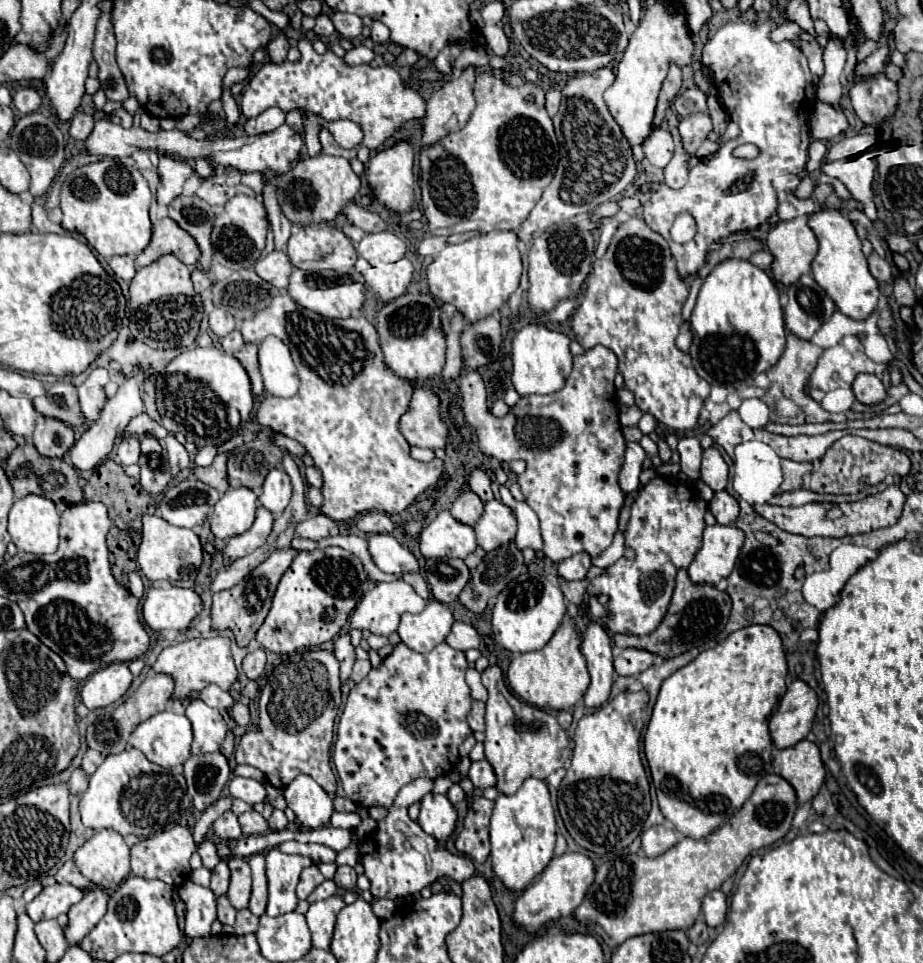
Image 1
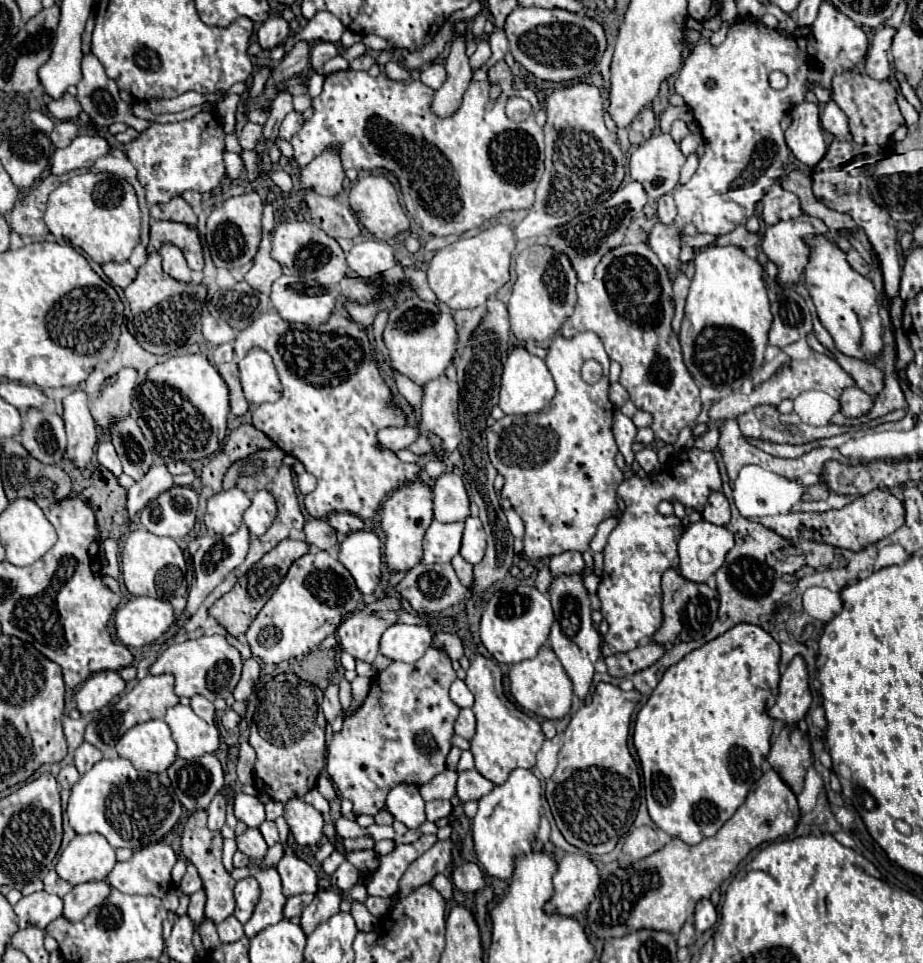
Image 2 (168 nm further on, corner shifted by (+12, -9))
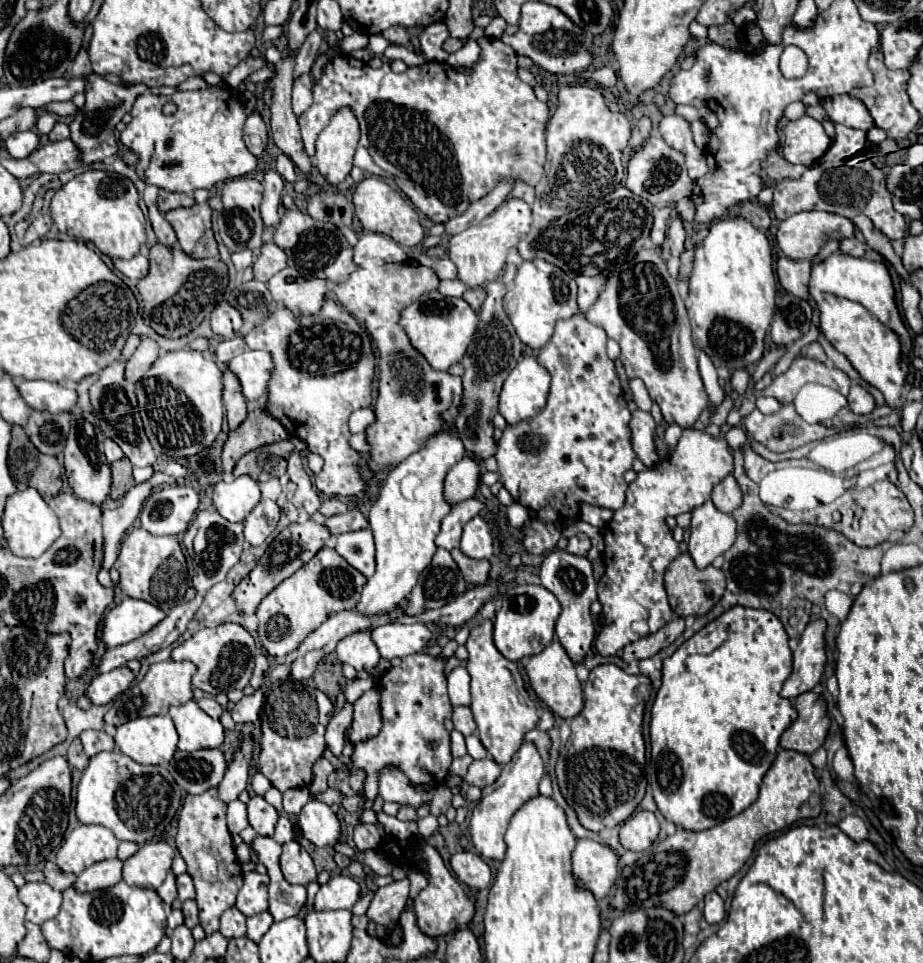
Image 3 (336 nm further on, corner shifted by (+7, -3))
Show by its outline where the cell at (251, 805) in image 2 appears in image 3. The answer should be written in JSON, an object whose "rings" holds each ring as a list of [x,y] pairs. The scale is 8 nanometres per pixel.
{"rings":[[[250,796],[248,800],[248,822],[250,826],[264,836],[272,836],[274,824],[278,820],[278,812],[270,806],[264,796]]]}

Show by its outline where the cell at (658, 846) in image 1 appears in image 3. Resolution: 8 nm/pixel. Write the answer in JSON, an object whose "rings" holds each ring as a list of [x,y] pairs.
{"rings":[[[636,812],[620,828],[620,844],[626,850],[646,850],[660,832],[660,824],[652,812]]]}

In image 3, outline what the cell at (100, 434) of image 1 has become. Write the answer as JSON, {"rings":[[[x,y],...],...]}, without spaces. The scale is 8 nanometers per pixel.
{"rings":[[[144,338],[140,344],[142,346],[138,346],[138,352],[134,352],[134,356],[126,364],[126,380],[132,380],[132,382],[140,380],[158,358],[158,346],[154,340]]]}

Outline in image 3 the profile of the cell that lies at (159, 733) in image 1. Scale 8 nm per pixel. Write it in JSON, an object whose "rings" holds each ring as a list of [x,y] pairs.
{"rings":[[[148,716],[118,726],[114,740],[138,764],[166,766],[176,752],[178,734],[170,716]]]}

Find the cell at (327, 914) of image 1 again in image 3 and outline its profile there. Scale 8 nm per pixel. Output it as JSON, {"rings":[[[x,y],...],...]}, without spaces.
{"rings":[[[346,874],[330,878],[326,884],[320,886],[314,898],[314,910],[350,910],[354,902],[360,898],[360,886]]]}

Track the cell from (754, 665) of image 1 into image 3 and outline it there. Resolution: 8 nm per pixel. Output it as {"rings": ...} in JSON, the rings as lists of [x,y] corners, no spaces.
{"rings":[[[734,606],[728,612],[724,612],[720,618],[704,626],[700,632],[696,632],[690,640],[686,640],[670,658],[664,660],[664,676],[662,676],[662,686],[656,694],[654,700],[654,712],[650,720],[650,732],[652,732],[652,762],[650,762],[650,786],[654,790],[654,800],[658,810],[668,822],[674,822],[676,826],[682,826],[684,830],[700,832],[714,828],[716,824],[738,816],[742,810],[746,810],[756,798],[758,798],[758,788],[762,782],[762,776],[766,770],[772,766],[778,750],[778,740],[782,732],[796,720],[796,710],[790,700],[780,696],[780,690],[784,686],[784,680],[792,672],[792,652],[788,648],[788,636],[782,626],[782,622],[768,610],[754,610],[754,608],[744,608],[744,606]]]}

